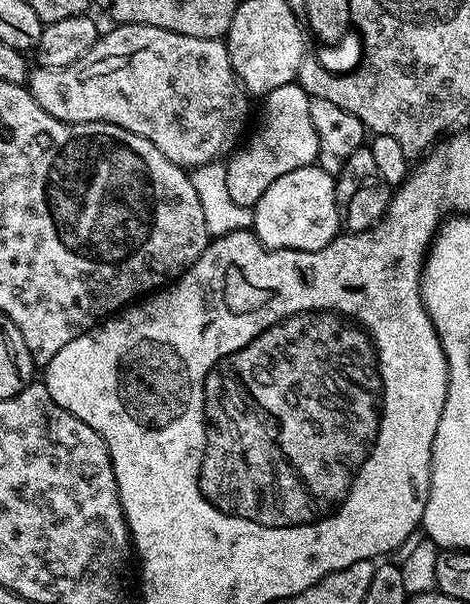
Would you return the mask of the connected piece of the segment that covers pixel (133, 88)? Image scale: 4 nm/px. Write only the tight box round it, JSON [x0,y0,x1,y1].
[26,23,250,169]

